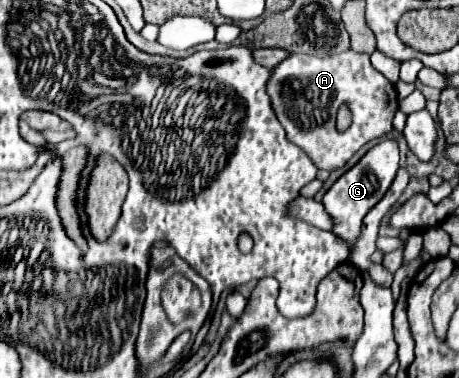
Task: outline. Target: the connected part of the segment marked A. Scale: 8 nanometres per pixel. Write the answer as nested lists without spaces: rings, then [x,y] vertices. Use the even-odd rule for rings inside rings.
[[[353,50],[327,58],[291,54],[271,70],[267,94],[287,138],[305,150],[317,168],[327,172],[341,168],[365,142],[391,132],[391,122],[399,108],[395,84],[371,66],[367,54]],[[343,102],[351,106],[353,124],[349,130],[337,132],[335,114]]]

